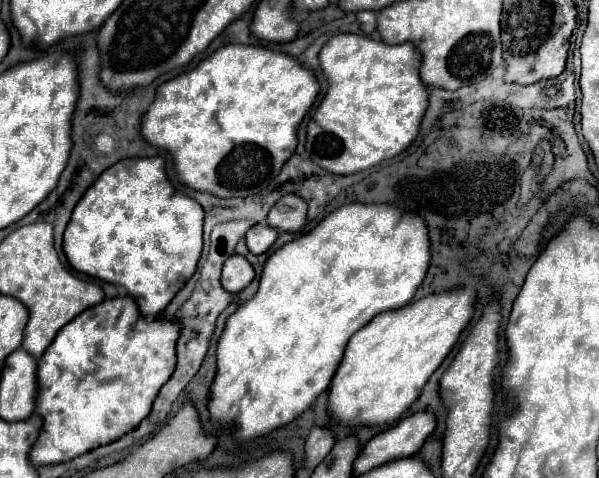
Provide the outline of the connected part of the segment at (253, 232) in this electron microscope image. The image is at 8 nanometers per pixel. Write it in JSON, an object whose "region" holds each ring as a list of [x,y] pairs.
{"region":[[[255,224],[247,230],[247,248],[253,254],[263,254],[275,242],[277,230],[267,224]]]}

